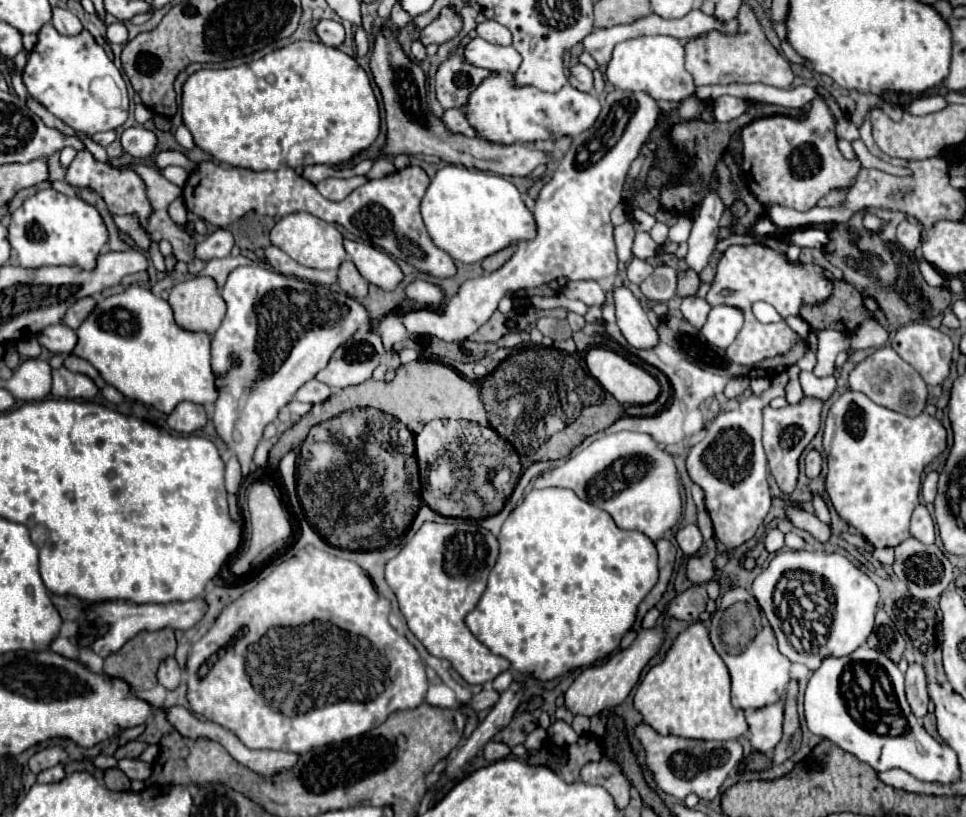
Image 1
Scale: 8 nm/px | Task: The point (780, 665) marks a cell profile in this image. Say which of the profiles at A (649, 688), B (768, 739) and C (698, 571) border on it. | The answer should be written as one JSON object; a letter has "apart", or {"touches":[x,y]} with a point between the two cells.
{"A":{"touches":[726,668]},"B":{"touches":[764,705]},"C":"apart"}

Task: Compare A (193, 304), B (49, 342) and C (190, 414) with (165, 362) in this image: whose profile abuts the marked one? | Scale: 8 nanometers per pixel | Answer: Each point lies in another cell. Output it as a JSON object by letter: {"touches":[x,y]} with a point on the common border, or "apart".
{"A":{"touches":[181,326]},"B":{"touches":[75,342]},"C":{"touches":[190,402]}}

